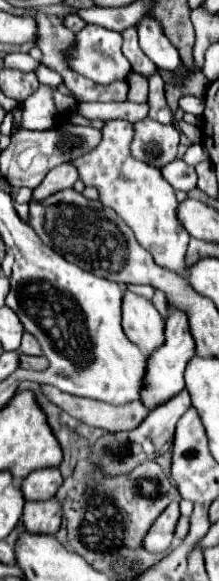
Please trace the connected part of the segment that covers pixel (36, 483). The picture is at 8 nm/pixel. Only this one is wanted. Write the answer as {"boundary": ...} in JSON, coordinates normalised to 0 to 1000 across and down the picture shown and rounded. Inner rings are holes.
{"boundary":[[[215,806],[215,809],[160,809],[160,816],[132,816],[96,830],[96,843],[114,850],[114,861],[215,861],[242,857],[288,833],[288,819],[269,806]]]}

